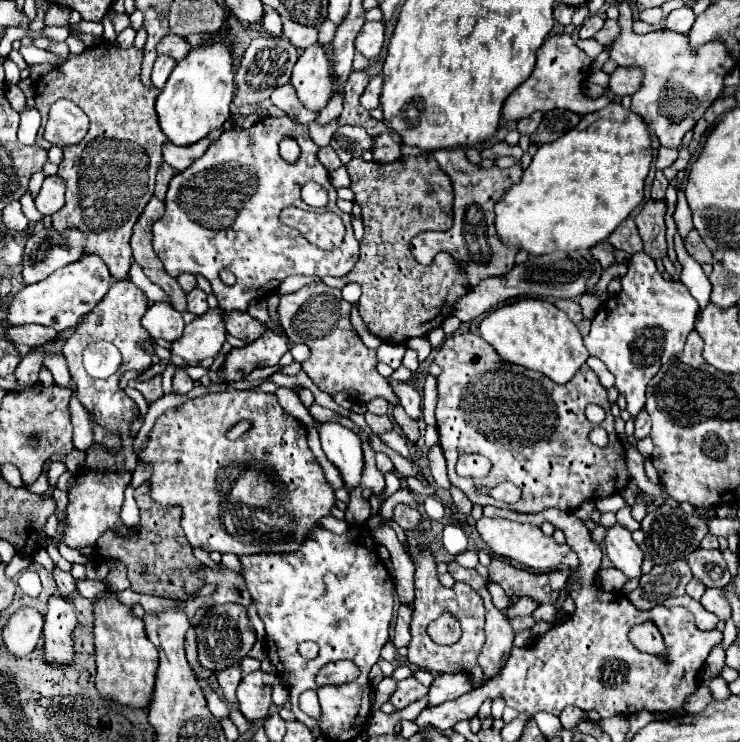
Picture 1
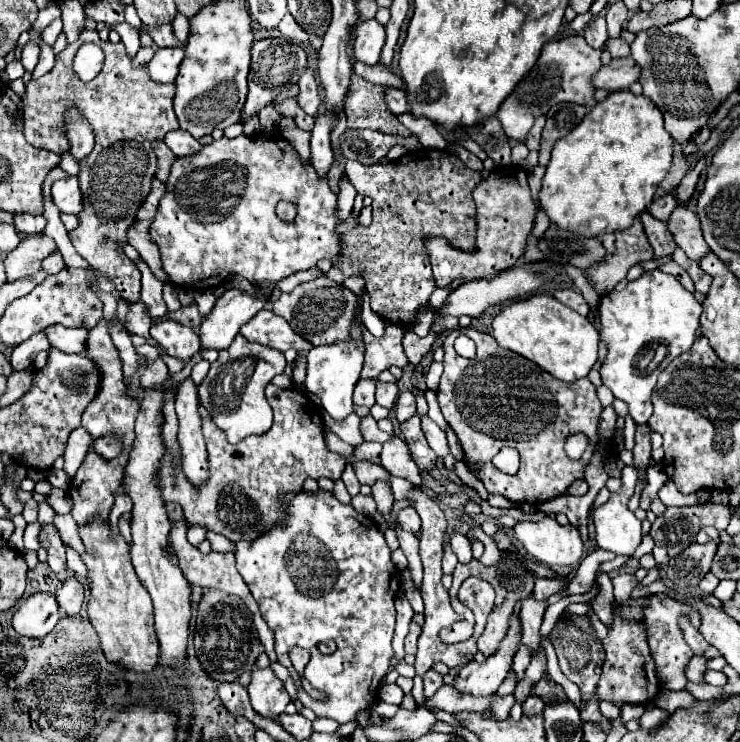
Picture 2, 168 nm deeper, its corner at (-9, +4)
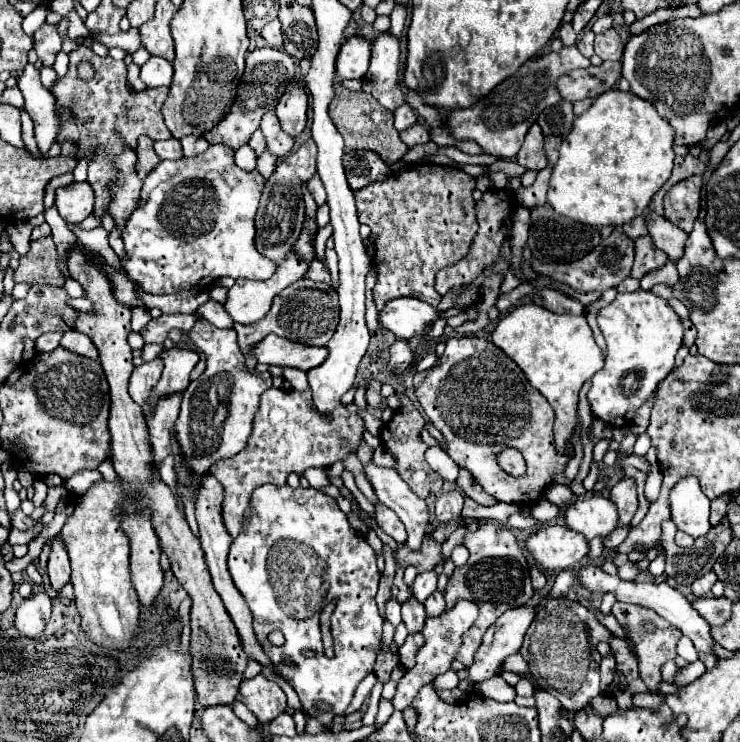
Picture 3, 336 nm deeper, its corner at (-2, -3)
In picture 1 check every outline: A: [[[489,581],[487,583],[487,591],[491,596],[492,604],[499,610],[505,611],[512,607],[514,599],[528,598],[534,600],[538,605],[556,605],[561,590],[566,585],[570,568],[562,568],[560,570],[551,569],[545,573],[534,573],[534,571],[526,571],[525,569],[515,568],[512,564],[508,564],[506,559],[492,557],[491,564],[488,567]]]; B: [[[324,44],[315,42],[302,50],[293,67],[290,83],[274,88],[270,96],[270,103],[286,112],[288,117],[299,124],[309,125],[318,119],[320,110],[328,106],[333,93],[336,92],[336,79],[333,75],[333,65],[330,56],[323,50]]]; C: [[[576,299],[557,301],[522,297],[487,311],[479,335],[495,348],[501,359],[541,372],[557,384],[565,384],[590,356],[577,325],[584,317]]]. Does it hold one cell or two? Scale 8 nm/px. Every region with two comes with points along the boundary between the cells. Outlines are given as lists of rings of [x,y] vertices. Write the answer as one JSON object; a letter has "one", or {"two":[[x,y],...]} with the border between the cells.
{"A":{"two":[[489,580],[495,581],[512,600]]},"B":{"two":[[290,83],[297,94],[297,98],[303,104],[311,110],[319,111]]},"C":{"two":[[553,301],[553,304],[575,324]]}}

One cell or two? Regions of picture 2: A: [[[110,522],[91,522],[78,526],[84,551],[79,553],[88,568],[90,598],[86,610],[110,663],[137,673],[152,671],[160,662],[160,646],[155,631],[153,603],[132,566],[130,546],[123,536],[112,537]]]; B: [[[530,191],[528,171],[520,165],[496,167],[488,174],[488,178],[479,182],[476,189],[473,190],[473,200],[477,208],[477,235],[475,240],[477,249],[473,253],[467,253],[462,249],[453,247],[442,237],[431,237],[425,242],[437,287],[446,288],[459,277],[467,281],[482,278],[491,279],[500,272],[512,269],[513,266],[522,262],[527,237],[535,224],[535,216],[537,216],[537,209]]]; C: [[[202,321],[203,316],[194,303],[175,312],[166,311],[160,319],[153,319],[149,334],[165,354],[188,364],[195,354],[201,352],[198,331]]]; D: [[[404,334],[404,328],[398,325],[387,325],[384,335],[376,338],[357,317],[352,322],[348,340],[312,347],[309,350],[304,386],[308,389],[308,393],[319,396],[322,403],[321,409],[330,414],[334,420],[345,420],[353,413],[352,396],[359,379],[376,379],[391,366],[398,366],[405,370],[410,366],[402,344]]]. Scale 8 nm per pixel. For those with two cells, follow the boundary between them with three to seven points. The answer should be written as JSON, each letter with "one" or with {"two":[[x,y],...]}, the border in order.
{"A":"one","B":"one","C":{"two":[[153,323],[162,319],[174,319],[186,324],[197,332]]},"D":{"two":[[364,327],[362,330],[364,359],[359,375],[360,378]]}}

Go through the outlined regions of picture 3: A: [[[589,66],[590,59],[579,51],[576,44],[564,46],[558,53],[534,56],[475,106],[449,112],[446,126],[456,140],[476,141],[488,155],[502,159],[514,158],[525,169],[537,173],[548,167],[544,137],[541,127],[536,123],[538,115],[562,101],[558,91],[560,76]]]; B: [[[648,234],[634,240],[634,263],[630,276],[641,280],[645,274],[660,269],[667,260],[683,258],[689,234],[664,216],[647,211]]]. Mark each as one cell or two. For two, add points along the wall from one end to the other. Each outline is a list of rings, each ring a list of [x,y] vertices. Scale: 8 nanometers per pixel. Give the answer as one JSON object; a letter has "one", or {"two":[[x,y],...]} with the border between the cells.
{"A":{"two":[[535,123],[527,129],[515,158]]},"B":{"two":[[648,233],[652,242],[668,259]]}}

